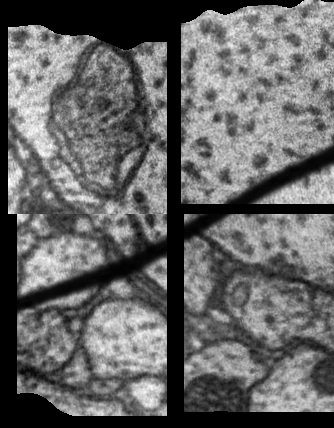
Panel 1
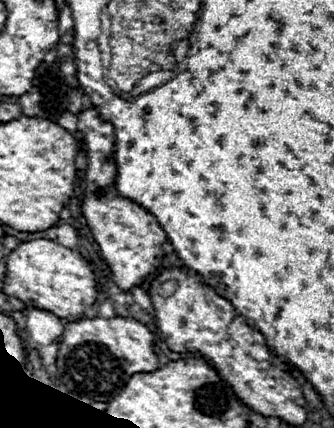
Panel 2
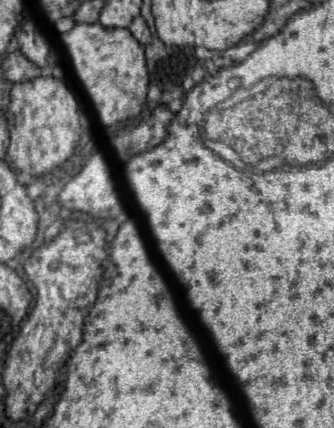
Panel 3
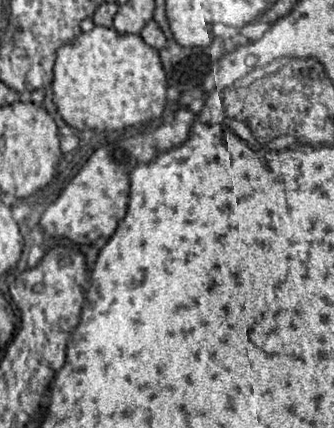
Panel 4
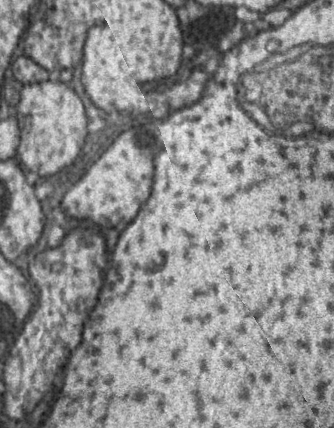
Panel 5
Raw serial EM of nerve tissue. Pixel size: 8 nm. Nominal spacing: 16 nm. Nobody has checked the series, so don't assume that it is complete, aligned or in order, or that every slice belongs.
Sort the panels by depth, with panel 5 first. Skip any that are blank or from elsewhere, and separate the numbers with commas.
5, 4, 3, 2, 1

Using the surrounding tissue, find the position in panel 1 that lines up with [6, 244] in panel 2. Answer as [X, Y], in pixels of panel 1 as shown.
[73, 328]

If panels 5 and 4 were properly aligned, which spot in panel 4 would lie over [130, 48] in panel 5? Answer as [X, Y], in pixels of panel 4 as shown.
[114, 92]

